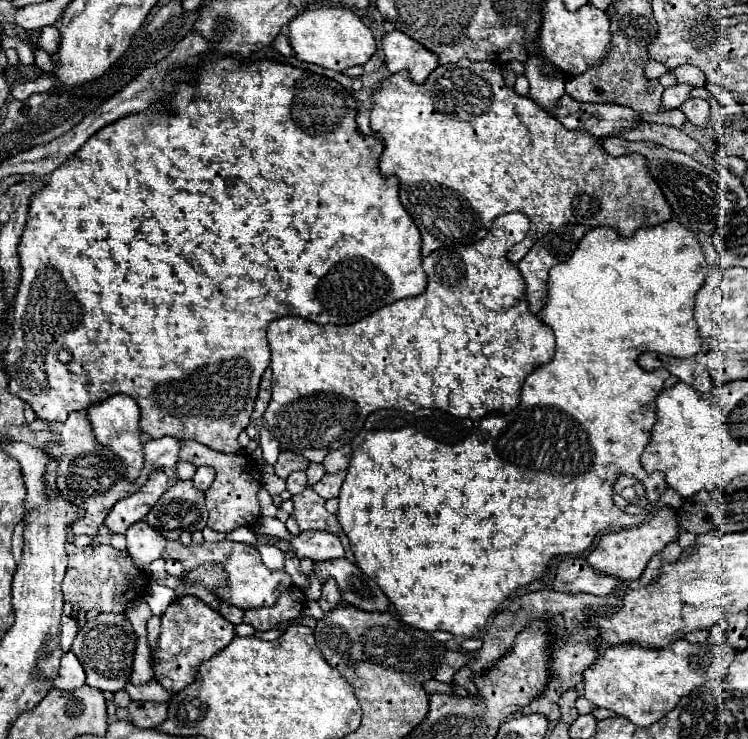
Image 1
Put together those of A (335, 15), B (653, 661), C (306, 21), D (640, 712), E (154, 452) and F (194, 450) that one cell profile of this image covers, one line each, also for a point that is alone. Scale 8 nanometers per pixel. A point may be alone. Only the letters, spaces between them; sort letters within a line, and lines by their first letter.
A C
B D
E
F

